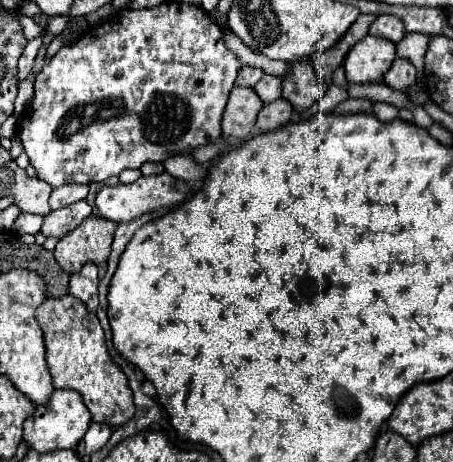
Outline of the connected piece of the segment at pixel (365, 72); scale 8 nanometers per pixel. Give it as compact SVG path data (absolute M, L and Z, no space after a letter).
M367 34L345 56L345 76L349 82L377 82L383 80L395 58L395 44Z

